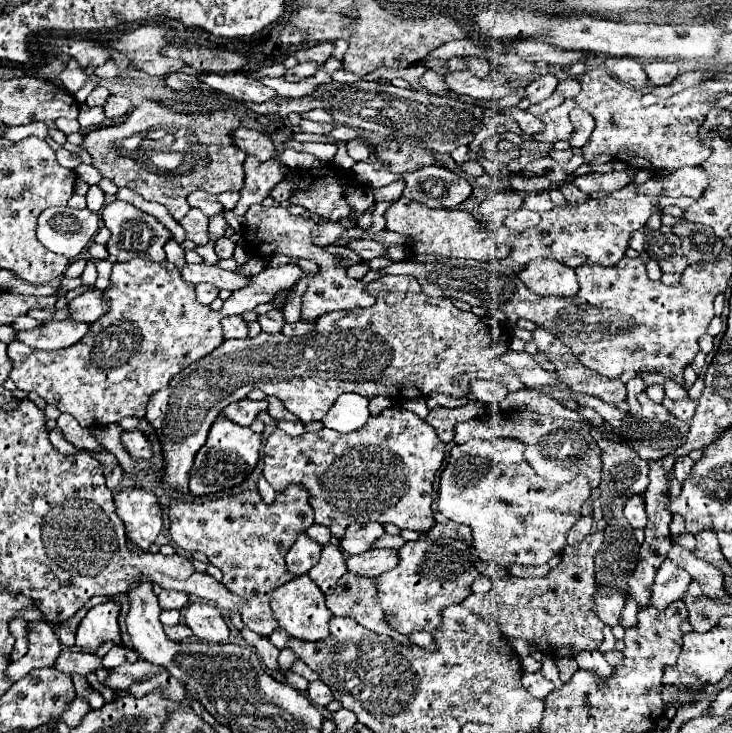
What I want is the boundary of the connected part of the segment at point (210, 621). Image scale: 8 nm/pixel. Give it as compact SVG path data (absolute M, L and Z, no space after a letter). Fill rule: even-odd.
M190 604L184 610L184 622L204 642L222 644L228 640L228 626L214 604Z

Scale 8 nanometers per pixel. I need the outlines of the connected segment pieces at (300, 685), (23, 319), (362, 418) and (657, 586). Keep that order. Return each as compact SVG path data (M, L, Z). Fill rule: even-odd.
M286 672L284 676L286 676L286 682L288 682L292 688L296 688L298 692L306 692L308 680L304 680L302 676L298 676L298 674L294 674L294 672Z
M24 315L18 317L12 324L16 330L32 330L34 328L37 328L38 326L41 326L41 324L34 318Z
M342 394L330 412L322 418L322 424L326 428L338 430L338 432L354 432L362 428L368 420L368 400L360 394Z
M666 560L656 574L656 580L654 580L654 586L652 586L650 606L664 610L674 600L680 600L686 594L690 582L692 582L692 578L684 568L680 568L672 560Z

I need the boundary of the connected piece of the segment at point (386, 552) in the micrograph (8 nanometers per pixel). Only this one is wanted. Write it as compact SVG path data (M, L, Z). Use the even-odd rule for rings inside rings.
M378 548L378 550L368 550L366 554L360 556L350 556L346 562L352 572L356 570L358 574L380 576L392 570L400 562L400 556L396 548Z

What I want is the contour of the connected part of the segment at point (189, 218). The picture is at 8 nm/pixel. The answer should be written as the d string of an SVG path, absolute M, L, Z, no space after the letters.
M190 208L180 220L180 226L186 230L186 238L196 246L204 246L208 242L208 218L198 208Z

